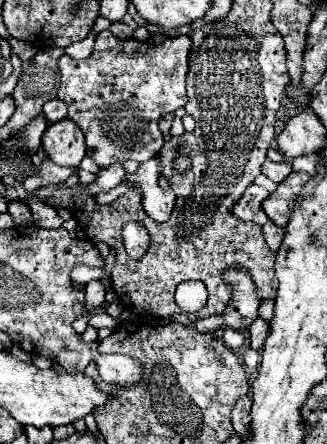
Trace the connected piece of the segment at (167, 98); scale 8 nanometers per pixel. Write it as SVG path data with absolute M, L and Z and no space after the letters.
M110 30L96 34L96 46L88 60L72 60L68 56L60 58L60 88L58 98L66 102L68 116L80 126L86 138L86 156L92 158L100 168L108 168L116 162L136 160L146 162L156 156L164 144L164 136L158 130L158 120L164 114L176 112L186 104L186 74L188 56L192 48L190 36L174 36L162 44L152 44L150 40L136 38L116 38Z

